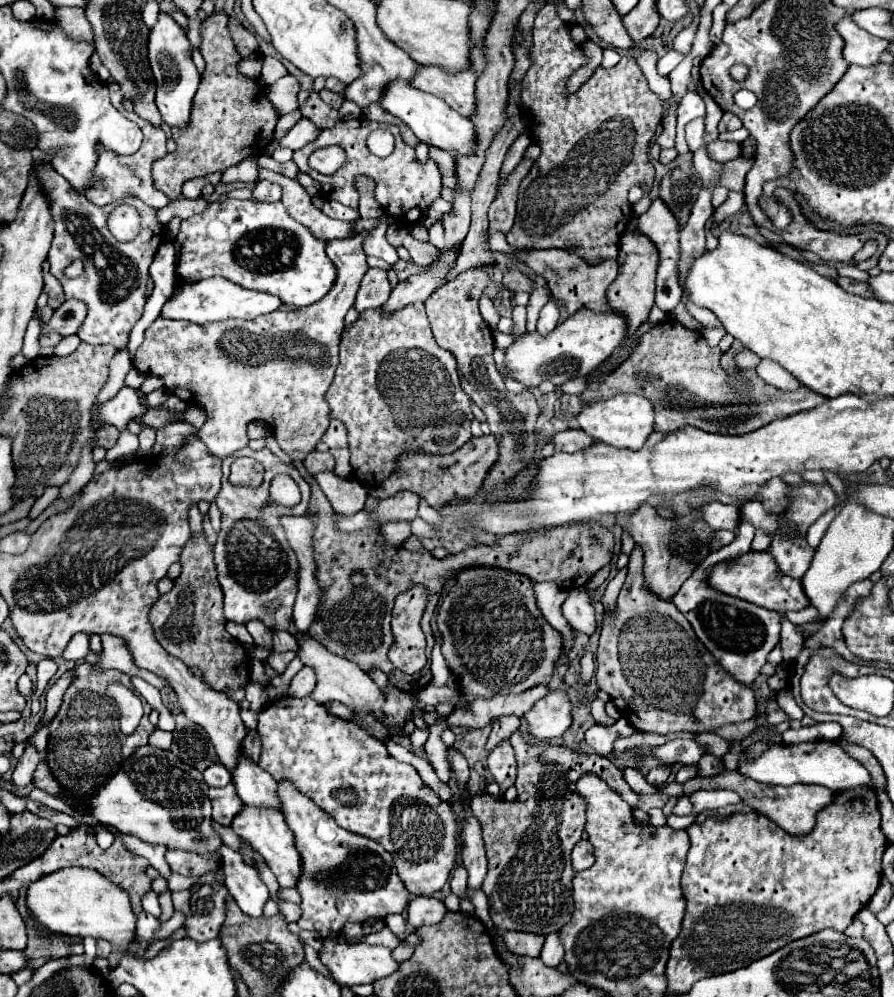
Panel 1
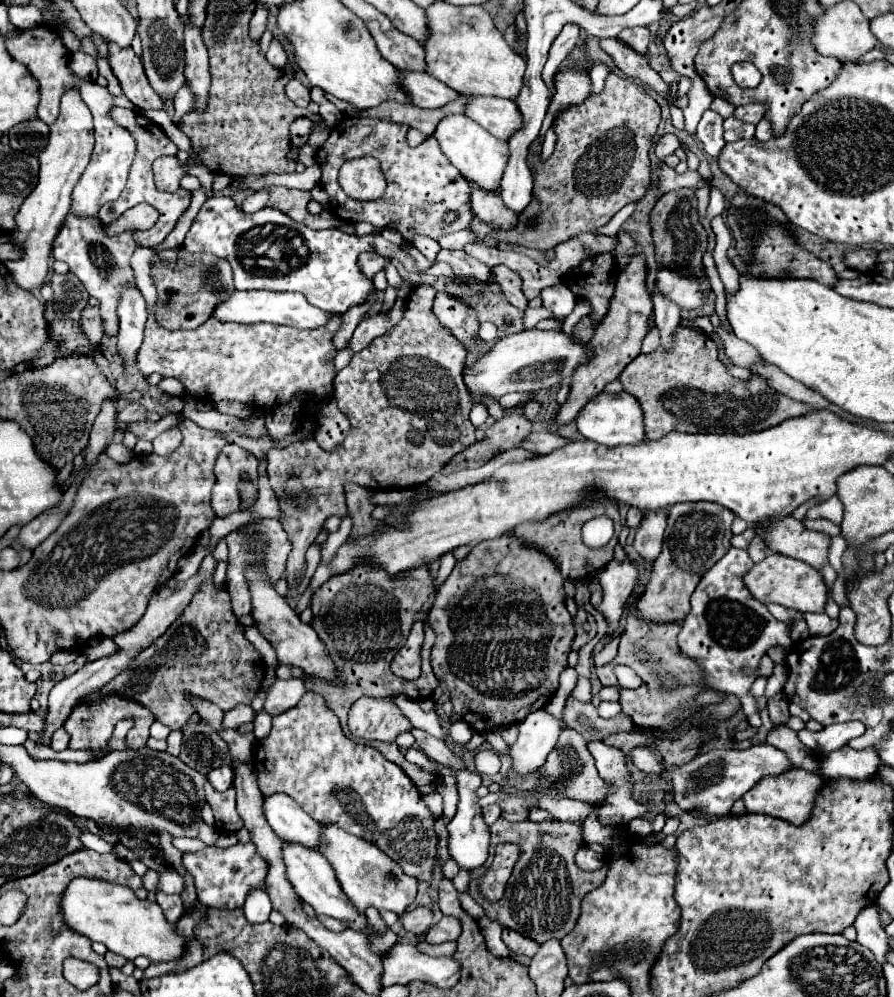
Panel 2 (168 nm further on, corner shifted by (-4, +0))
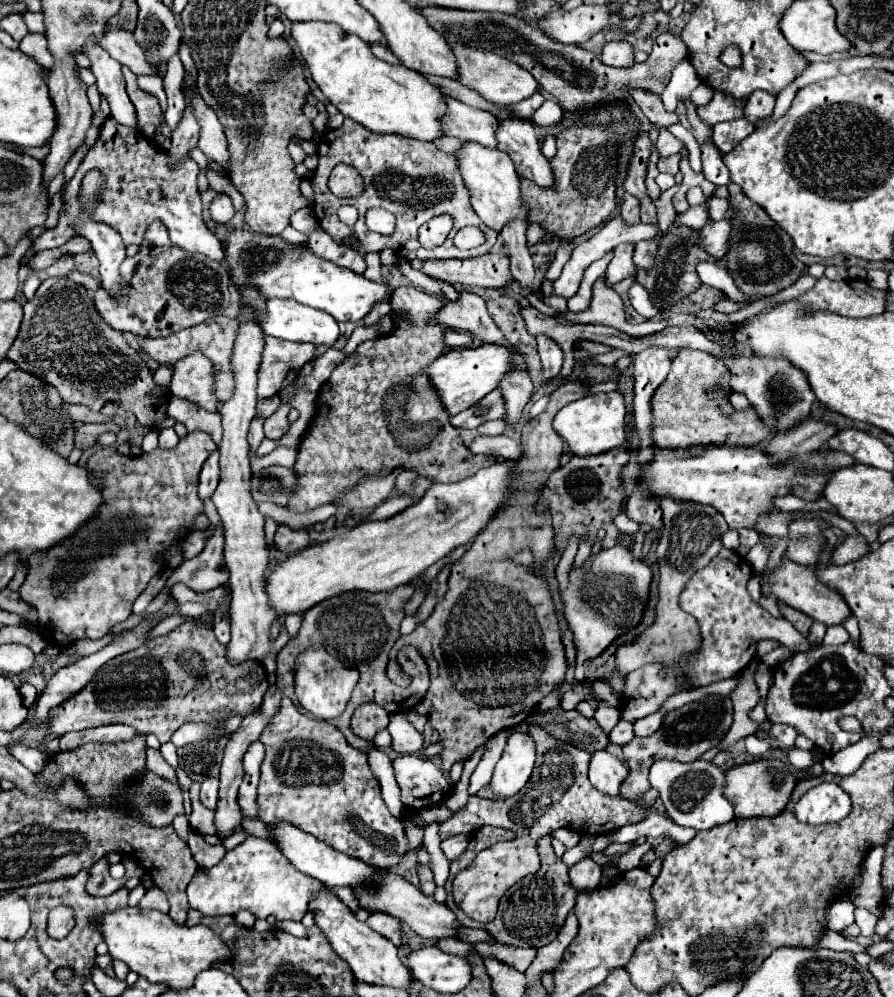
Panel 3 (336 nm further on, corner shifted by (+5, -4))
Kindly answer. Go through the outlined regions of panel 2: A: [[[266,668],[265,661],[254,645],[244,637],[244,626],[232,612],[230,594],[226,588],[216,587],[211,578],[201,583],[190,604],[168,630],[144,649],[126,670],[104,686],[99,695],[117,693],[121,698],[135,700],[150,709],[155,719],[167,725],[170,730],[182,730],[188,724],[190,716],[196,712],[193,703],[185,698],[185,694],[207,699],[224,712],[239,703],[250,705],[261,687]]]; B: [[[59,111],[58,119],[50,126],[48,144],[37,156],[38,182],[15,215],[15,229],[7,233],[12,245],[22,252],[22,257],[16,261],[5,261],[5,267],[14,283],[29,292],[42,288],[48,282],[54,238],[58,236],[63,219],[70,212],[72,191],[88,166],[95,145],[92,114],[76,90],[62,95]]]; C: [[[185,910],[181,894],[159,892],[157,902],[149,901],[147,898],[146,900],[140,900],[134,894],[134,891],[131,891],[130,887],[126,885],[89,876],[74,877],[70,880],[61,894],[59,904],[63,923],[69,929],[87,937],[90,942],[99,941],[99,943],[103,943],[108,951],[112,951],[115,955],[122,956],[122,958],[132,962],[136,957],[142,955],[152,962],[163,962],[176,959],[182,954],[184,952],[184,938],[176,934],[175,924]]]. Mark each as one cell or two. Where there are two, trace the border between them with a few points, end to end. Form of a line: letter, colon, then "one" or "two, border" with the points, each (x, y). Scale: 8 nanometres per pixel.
A: one
B: one
C: two, border (157, 902), (164, 917), (174, 924)

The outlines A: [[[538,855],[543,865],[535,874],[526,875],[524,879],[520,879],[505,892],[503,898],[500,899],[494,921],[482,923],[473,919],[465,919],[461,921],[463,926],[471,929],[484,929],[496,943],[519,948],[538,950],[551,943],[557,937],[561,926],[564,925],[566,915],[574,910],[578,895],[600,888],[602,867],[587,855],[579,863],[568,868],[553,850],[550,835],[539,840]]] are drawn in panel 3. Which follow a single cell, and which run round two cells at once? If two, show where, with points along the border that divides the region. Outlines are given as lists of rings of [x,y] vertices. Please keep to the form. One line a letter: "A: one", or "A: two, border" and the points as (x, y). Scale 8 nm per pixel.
A: two, border (568, 868), (567, 876), (569, 882), (580, 893)

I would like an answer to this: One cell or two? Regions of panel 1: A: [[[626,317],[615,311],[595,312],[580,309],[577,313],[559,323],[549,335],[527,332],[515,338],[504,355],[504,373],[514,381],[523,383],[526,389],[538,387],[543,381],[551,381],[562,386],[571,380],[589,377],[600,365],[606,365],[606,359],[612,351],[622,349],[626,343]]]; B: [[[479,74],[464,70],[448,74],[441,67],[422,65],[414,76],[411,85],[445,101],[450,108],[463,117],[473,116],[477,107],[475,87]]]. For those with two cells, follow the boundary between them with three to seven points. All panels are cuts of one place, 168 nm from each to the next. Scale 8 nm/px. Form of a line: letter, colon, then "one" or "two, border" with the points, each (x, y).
A: one
B: one

